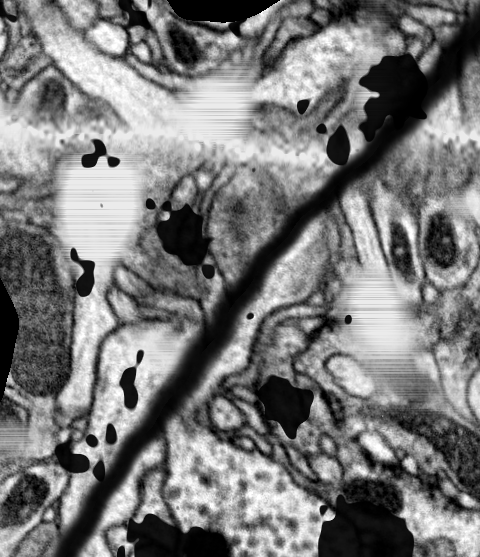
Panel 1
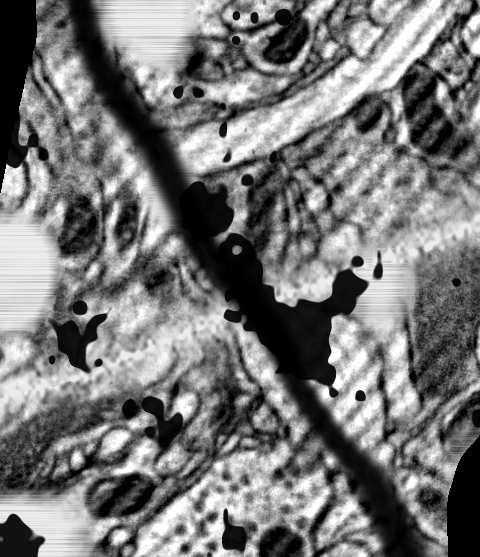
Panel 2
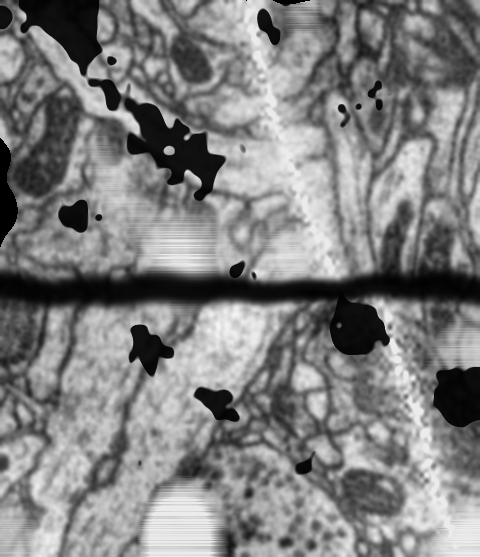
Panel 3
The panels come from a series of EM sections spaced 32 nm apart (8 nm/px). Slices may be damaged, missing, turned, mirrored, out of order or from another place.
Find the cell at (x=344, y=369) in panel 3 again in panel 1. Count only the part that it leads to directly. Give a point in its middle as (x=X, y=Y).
(x=359, y=383)

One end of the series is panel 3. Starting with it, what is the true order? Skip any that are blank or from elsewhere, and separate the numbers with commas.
3, 2, 1

